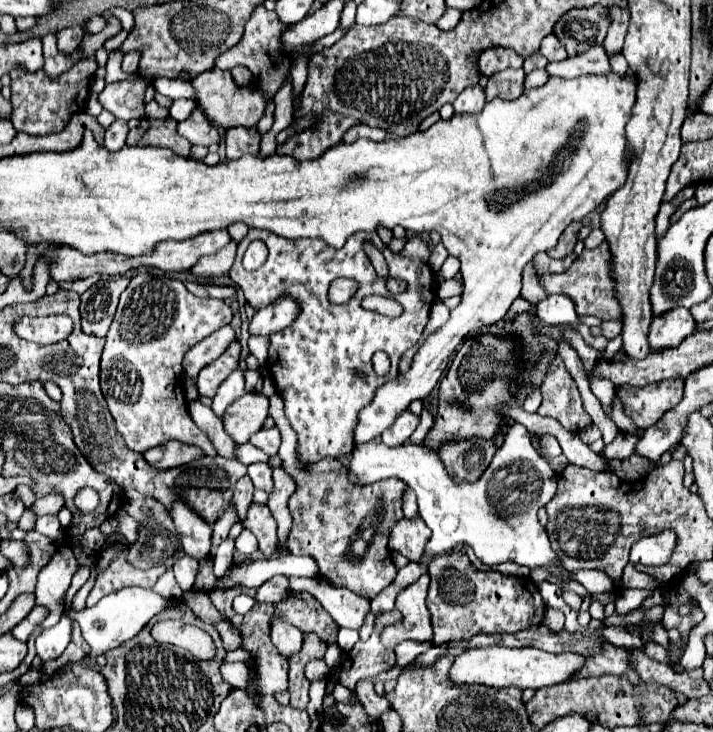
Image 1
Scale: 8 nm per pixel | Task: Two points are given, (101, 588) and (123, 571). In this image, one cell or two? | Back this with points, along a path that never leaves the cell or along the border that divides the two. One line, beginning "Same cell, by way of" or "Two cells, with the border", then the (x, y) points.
Same cell, by way of (113, 576)

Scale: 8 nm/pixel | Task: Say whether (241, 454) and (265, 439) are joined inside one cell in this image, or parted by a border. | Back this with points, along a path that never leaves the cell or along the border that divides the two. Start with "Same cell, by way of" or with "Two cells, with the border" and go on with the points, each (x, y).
Two cells, with the border (249, 441), (250, 445), (255, 446), (255, 448), (258, 448), (259, 450), (262, 450), (262, 453), (268, 454), (270, 458)

